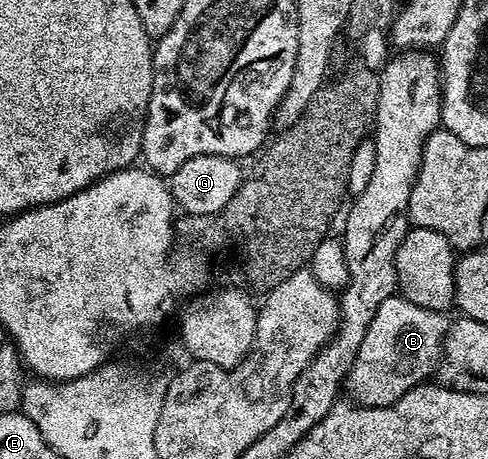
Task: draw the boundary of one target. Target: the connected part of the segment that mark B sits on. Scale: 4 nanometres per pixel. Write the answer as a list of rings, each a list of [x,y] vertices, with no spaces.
[[[401,294],[384,298],[364,334],[364,342],[360,342],[354,365],[350,367],[349,399],[365,408],[388,406],[423,383],[429,377],[426,375],[439,367],[442,359],[442,345],[446,343],[446,331],[451,325],[446,318],[443,313],[416,306],[416,302]]]

